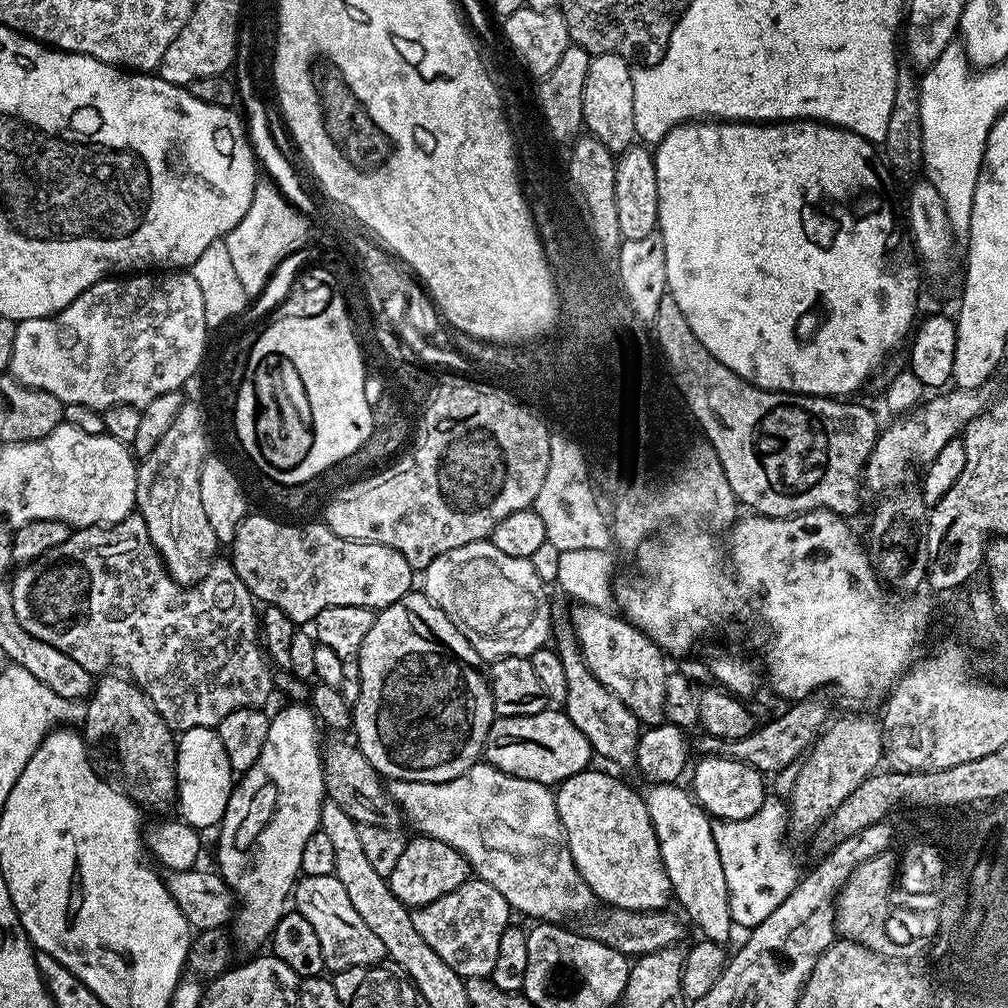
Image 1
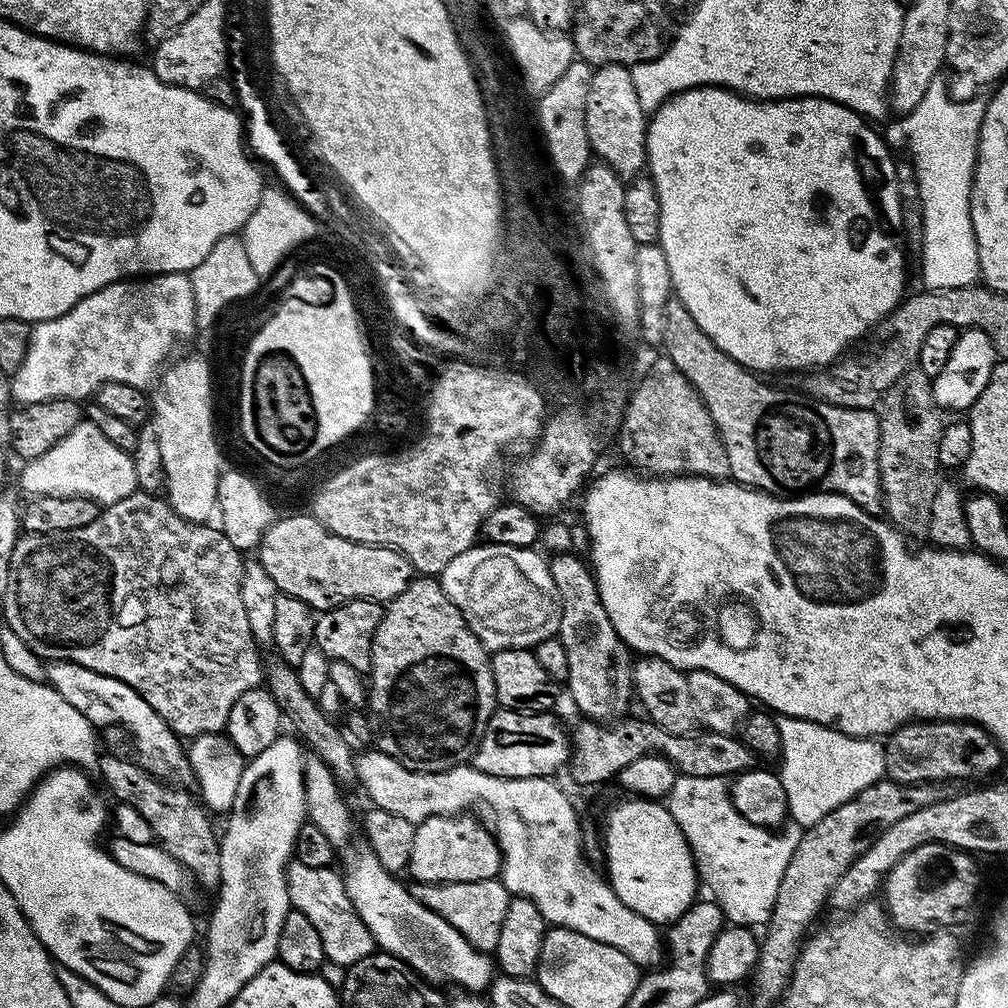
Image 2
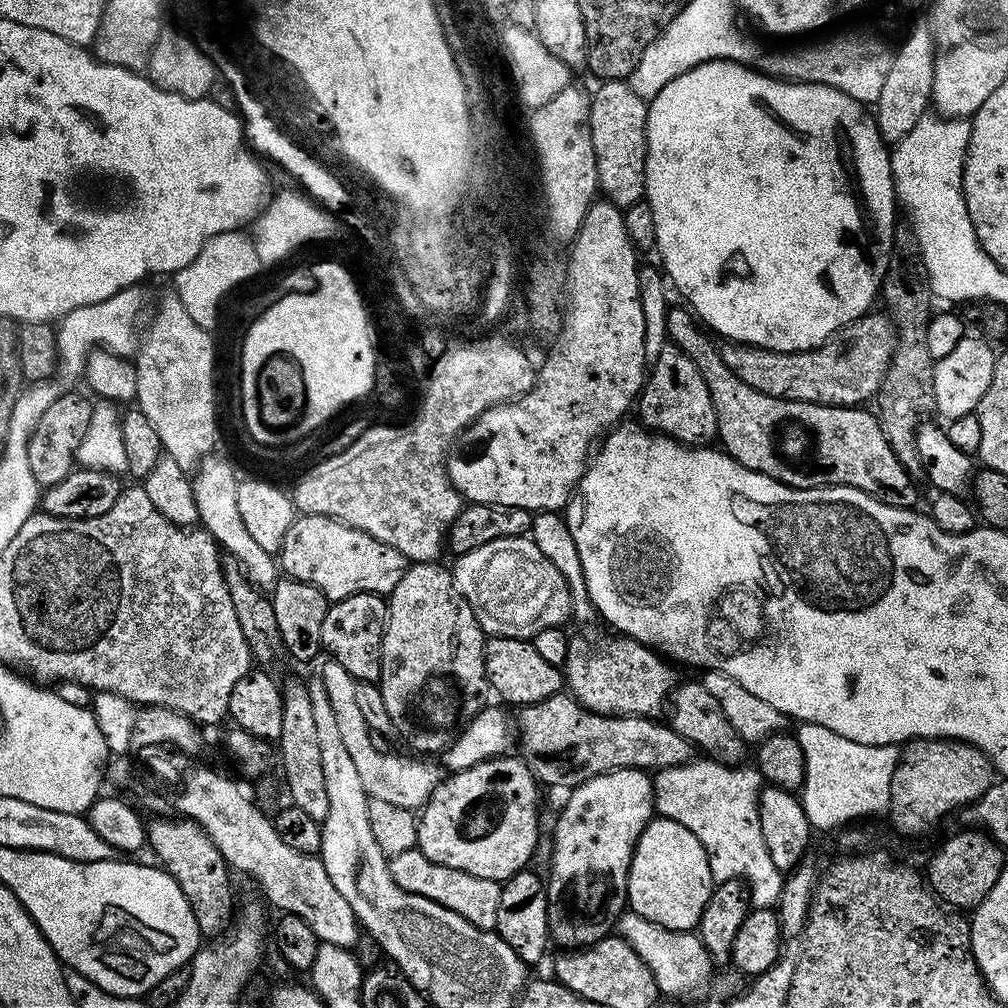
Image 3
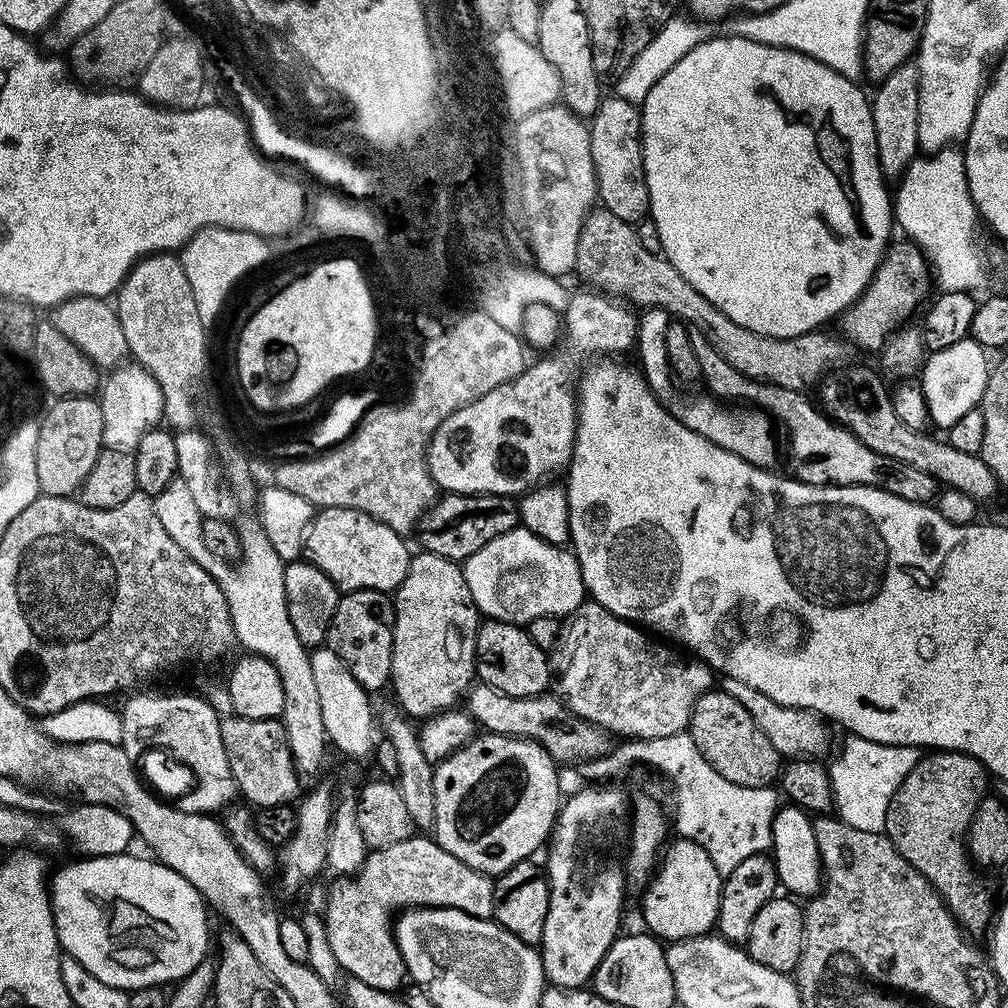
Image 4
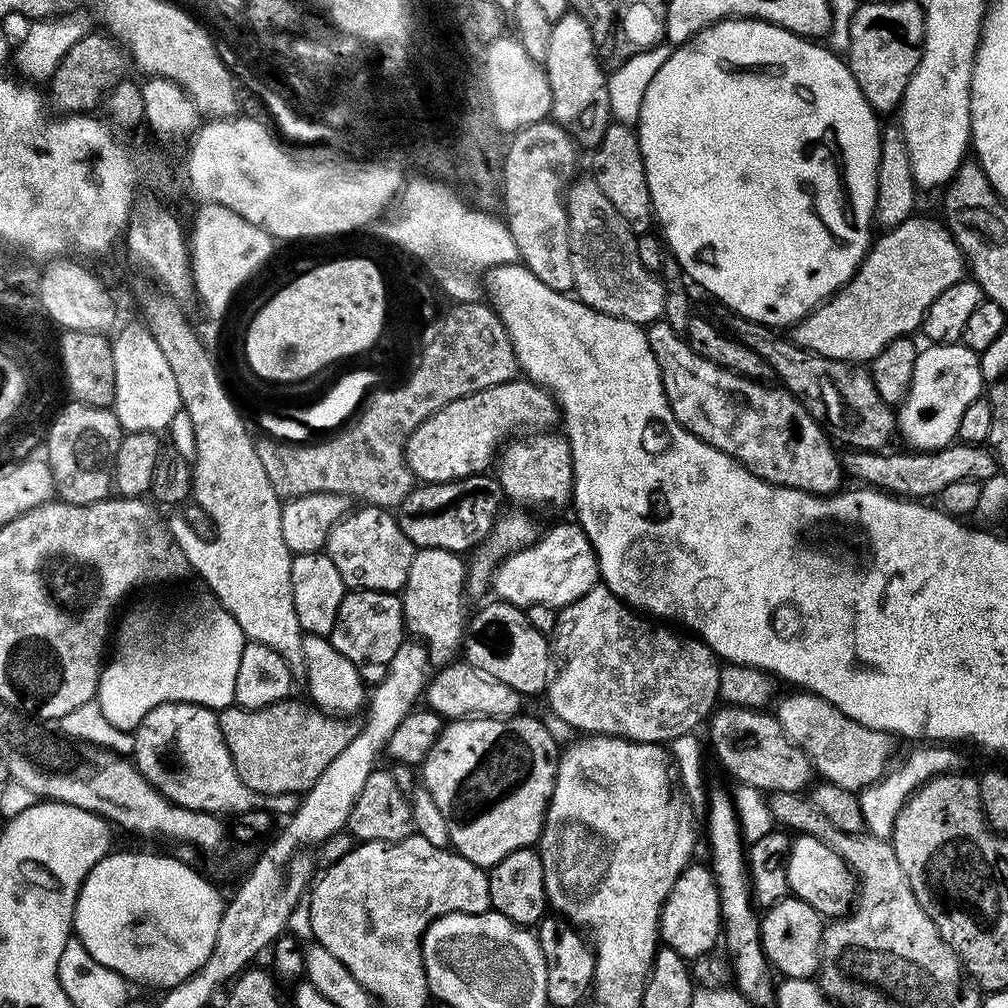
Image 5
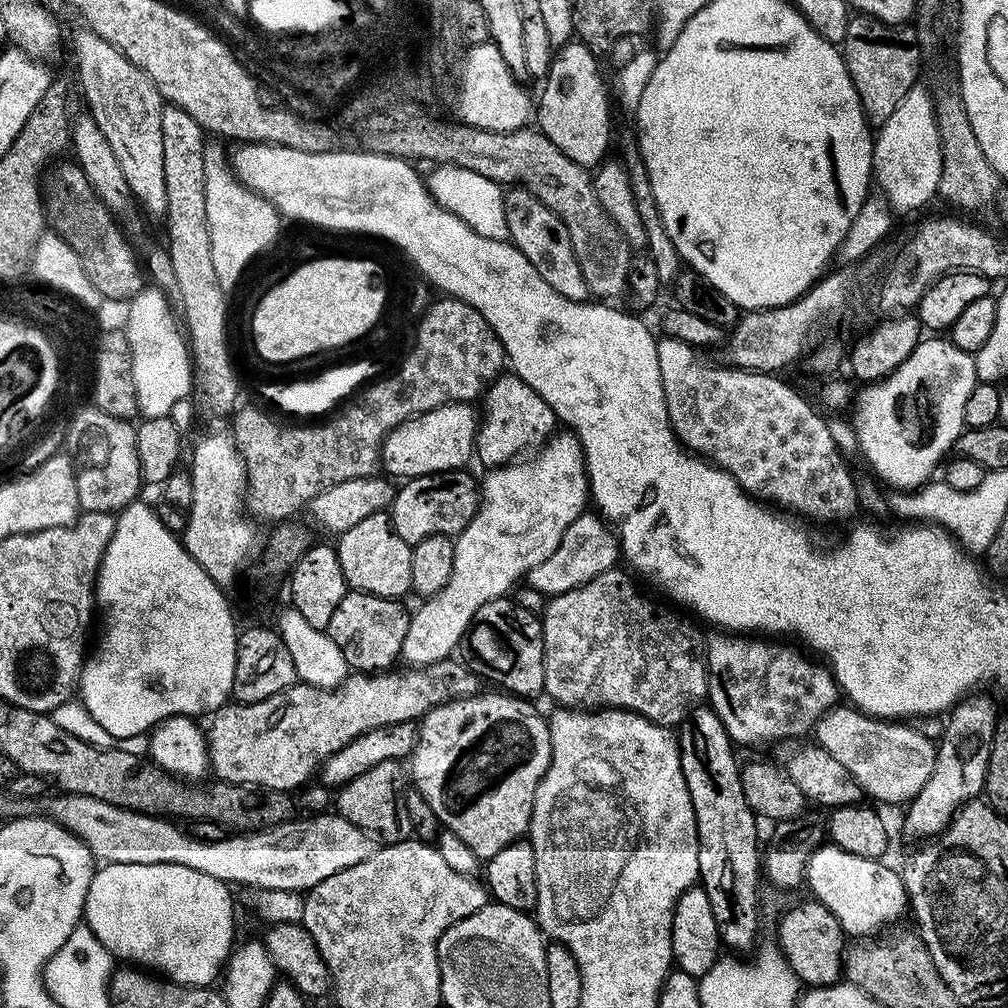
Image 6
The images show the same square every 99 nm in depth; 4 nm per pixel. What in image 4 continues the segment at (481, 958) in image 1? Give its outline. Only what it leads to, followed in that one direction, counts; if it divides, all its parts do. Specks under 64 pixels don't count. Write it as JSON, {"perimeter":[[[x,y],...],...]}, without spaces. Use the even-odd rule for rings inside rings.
{"perimeter":[[[413,834],[402,842],[394,842],[394,846],[371,849],[365,855],[360,869],[351,878],[337,879],[340,881],[329,890],[328,905],[325,906],[324,912],[322,911],[326,938],[330,938],[330,948],[334,950],[334,958],[338,958],[341,969],[351,979],[366,982],[366,986],[374,986],[383,992],[395,993],[396,987],[406,980],[403,960],[384,960],[384,939],[393,935],[394,913],[397,910],[453,908],[471,916],[485,918],[491,917],[494,910],[493,877],[466,866],[466,862],[458,862],[458,858],[442,850],[442,846],[436,843],[435,839],[428,837],[427,840],[424,836],[427,835]]]}

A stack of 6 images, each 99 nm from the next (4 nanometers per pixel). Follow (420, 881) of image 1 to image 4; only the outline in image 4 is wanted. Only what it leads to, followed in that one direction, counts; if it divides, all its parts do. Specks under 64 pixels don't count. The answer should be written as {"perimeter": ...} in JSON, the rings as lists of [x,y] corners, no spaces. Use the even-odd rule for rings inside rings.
{"perimeter":[[[484,732],[473,736],[458,751],[450,754],[447,758],[441,760],[439,764],[435,765],[434,814],[436,815],[436,822],[434,825],[434,839],[436,843],[442,846],[442,850],[454,854],[454,858],[458,858],[458,862],[466,862],[466,866],[470,866],[479,872],[484,872],[487,876],[493,878],[500,876],[506,870],[510,870],[510,866],[535,857],[537,855],[535,852],[539,848],[541,851],[547,845],[548,838],[552,834],[552,827],[556,824],[556,816],[560,813],[562,795],[560,796],[560,776],[556,772],[559,772],[557,764],[552,761],[550,754],[546,754],[546,750],[538,742],[523,740],[521,736],[503,736],[493,732]]]}

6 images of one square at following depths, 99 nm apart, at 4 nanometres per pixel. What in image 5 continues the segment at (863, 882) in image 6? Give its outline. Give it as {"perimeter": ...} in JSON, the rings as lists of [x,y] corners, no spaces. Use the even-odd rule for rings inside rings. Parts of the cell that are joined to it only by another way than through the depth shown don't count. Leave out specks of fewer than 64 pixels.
{"perimeter":[[[797,835],[788,849],[788,890],[802,902],[814,906],[824,918],[839,918],[849,911],[856,881],[848,863],[830,846],[813,836]]]}

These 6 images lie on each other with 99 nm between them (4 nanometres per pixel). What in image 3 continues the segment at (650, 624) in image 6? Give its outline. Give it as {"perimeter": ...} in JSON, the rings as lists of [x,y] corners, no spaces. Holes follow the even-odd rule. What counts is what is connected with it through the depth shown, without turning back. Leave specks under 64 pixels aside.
{"perimeter":[[[617,635],[616,640],[608,640],[605,644],[600,644],[597,648],[591,648],[584,640],[576,640],[576,638],[569,639],[568,642],[568,653],[566,654],[566,662],[562,666],[564,674],[564,683],[567,691],[570,693],[572,699],[577,700],[580,705],[584,708],[588,708],[591,712],[597,712],[603,716],[646,716],[649,718],[659,717],[660,711],[665,711],[666,705],[669,703],[672,690],[678,683],[678,677],[671,663],[661,653],[657,652],[655,648],[650,648],[646,644],[640,644],[637,640],[630,640],[626,636]]]}

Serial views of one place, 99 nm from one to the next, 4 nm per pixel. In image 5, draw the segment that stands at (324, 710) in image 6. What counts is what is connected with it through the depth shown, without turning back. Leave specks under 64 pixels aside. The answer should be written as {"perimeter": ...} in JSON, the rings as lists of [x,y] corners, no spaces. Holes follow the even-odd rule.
{"perimeter":[[[463,658],[443,665],[437,672],[440,673],[427,681],[422,700],[431,712],[437,712],[445,721],[466,720],[474,716],[510,718],[525,711],[525,697],[518,690],[514,690],[514,686],[506,686],[506,682],[478,670],[478,666],[470,666]],[[289,698],[265,708],[233,706],[219,713],[222,738],[242,782],[262,795],[303,794],[318,782],[322,770],[350,746],[358,731],[348,718],[321,712],[311,703]]]}

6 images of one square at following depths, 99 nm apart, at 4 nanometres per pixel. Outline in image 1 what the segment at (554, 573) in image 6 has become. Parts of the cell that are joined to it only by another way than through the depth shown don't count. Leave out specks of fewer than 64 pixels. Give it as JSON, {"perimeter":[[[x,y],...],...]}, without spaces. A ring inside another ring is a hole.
{"perimeter":[[[479,540],[466,546],[458,546],[458,550],[450,550],[434,558],[430,566],[422,569],[422,576],[424,596],[430,598],[430,602],[438,605],[460,627],[481,661],[501,660],[504,656],[530,658],[534,650],[549,643],[548,635],[552,632],[552,604],[548,601],[550,588],[538,576],[531,560],[510,558],[510,554],[502,554],[502,550],[498,550],[498,546],[488,540]]]}

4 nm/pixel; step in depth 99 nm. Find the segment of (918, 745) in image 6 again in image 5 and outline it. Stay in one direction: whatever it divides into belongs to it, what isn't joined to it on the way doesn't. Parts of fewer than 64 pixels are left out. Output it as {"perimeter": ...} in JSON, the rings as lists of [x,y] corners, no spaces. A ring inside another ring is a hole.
{"perimeter":[[[793,692],[784,698],[777,699],[777,706],[774,707],[776,720],[783,728],[783,732],[790,738],[792,744],[796,744],[811,759],[813,769],[827,783],[850,789],[858,792],[863,788],[875,783],[886,772],[888,756],[892,752],[894,738],[888,732],[874,730],[873,728],[862,726],[861,723],[854,722],[848,715],[838,710],[832,703],[813,695],[812,693]]]}

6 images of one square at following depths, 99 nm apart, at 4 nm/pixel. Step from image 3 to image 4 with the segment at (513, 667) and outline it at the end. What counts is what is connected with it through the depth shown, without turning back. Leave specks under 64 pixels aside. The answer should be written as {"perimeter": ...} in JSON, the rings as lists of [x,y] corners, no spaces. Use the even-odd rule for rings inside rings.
{"perimeter":[[[485,619],[476,632],[476,675],[483,683],[511,696],[539,696],[550,684],[550,656],[545,649],[534,646],[530,634],[521,625]]]}

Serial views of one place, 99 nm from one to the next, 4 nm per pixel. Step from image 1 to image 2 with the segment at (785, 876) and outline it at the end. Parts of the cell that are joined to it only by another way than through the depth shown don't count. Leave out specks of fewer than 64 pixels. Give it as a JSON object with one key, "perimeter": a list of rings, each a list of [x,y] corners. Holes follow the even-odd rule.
{"perimeter":[[[679,775],[668,792],[666,807],[693,850],[699,881],[712,890],[711,895],[723,910],[725,919],[735,927],[767,925],[772,917],[774,902],[778,898],[778,886],[782,886],[782,874],[786,874],[786,866],[798,846],[802,828],[796,823],[788,822],[783,825],[782,830],[775,832],[771,828],[759,828],[754,826],[754,822],[747,822],[734,806],[731,789],[721,776],[694,778]]]}

